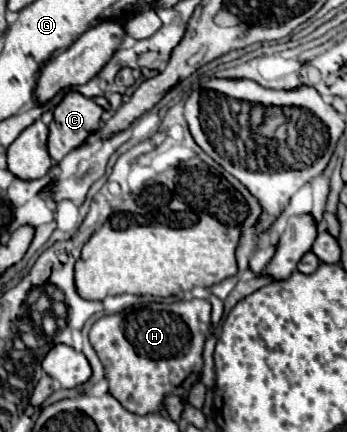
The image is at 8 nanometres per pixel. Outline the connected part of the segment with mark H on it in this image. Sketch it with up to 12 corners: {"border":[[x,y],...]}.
{"border":[[210,303],[136,305],[90,329],[132,413],[188,397]]}

